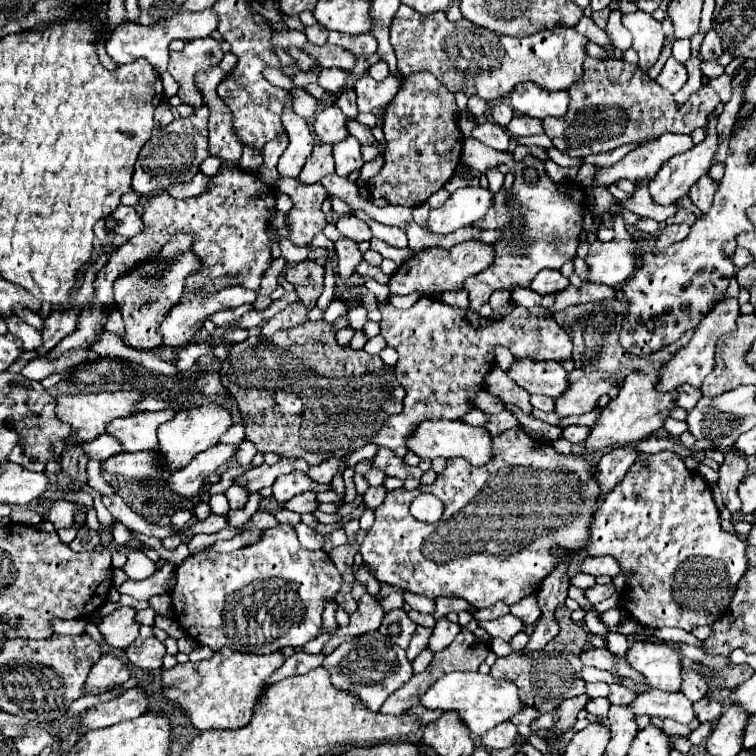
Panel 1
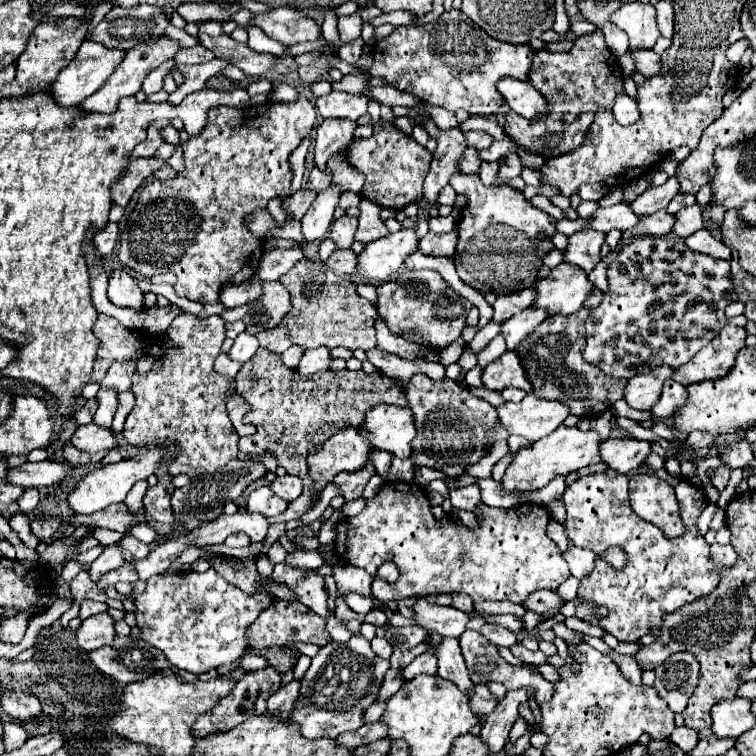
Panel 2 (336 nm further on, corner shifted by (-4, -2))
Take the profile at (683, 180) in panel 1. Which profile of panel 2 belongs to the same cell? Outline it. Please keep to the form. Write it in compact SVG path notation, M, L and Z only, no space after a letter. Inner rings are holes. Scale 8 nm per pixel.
M618 203L618 205L612 205L612 207L598 209L588 227L590 229L600 229L604 233L608 233L612 229L626 231L626 229L638 225L638 221L640 221L640 215L634 213L628 203Z

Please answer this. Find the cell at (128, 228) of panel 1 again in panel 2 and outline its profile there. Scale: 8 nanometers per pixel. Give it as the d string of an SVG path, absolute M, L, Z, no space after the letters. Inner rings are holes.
M108 223L100 233L96 233L96 249L100 255L112 255L118 239L118 223Z

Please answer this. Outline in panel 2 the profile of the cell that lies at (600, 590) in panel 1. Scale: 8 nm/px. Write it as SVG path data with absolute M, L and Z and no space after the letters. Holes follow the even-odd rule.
M540 589L540 591L532 593L528 597L528 601L524 601L522 605L526 609L530 609L530 611L536 611L536 613L548 613L548 611L560 613L560 609L562 609L564 603L566 601L560 599L560 595L556 591L552 591L552 589Z

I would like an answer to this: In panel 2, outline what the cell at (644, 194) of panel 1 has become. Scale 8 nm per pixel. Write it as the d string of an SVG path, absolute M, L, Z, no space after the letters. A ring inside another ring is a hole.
M582 229L570 237L570 245L564 251L564 261L580 265L586 273L594 269L600 259L600 247L606 239L606 233L596 229Z

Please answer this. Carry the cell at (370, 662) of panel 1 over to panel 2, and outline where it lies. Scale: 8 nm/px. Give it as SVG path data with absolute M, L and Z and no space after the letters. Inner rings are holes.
M354 635L346 643L330 641L312 659L310 669L302 677L300 697L290 715L308 739L338 737L344 731L352 731L364 725L364 711L378 699L378 691L388 671L390 661L378 657L370 643L362 635Z

